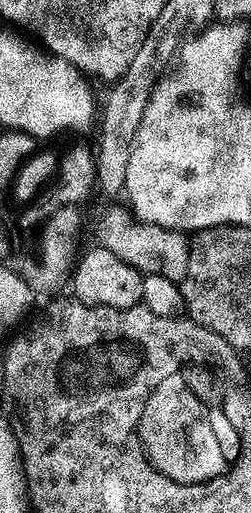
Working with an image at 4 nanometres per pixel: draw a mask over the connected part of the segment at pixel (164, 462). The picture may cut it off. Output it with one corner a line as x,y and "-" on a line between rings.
182,372
167,375
158,382
142,402
136,420
136,434
147,462
151,463
163,476
177,481
178,484
207,483
217,479
226,472
228,460
225,461
223,445
211,423
209,413
200,397
189,387

